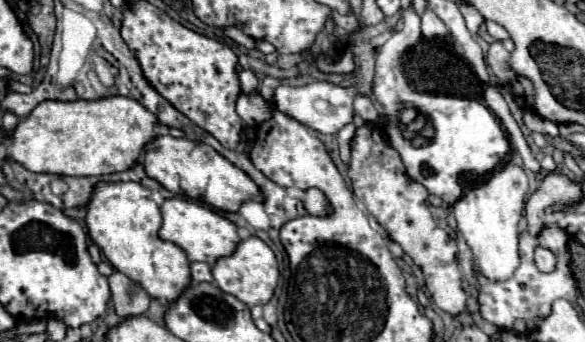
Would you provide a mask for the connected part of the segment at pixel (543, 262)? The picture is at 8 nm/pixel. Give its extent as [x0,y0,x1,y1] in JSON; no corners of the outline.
[535,247,557,273]

